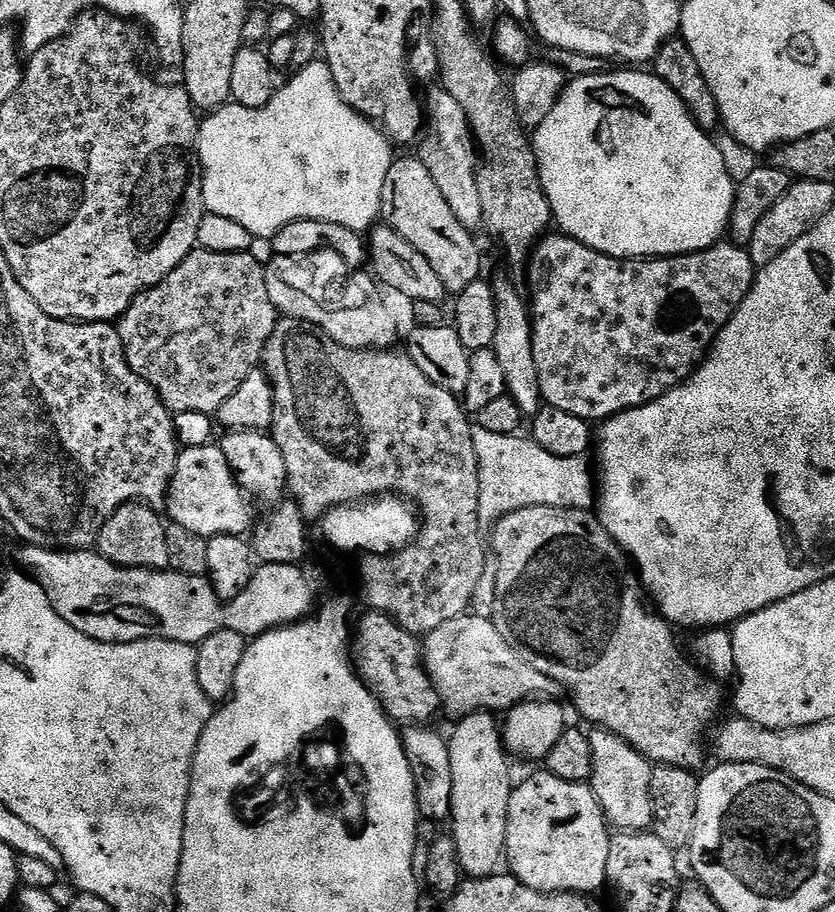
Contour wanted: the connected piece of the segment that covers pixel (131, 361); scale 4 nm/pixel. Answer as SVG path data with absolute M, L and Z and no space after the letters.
M197 247L171 274L162 278L162 282L158 282L158 286L147 288L146 291L134 298L134 302L124 311L124 315L118 321L118 331L128 364L134 370L134 374L138 374L146 382L150 382L150 386L154 386L154 390L160 395L169 412L175 414L186 410L198 410L215 414L222 406L222 402L226 402L226 398L230 398L230 394L234 394L234 390L238 390L238 386L242 386L242 382L246 382L246 374L257 371L261 367L266 342L270 342L270 334L274 334L277 319L278 313L274 302L270 302L270 290L266 290L264 265L259 264L248 252L218 254Z

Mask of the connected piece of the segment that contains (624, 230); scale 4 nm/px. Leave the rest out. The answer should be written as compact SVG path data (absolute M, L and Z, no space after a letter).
M613 70L607 75L595 77L592 82L572 82L567 85L562 98L554 106L546 120L531 133L532 149L536 152L536 161L540 171L540 181L544 187L546 198L552 207L555 223L560 224L559 231L565 236L572 236L578 242L590 246L607 256L617 258L655 258L658 256L685 256L691 252L701 252L713 248L725 239L732 222L732 208L736 204L736 184L728 173L728 164L720 153L713 137L694 122L688 113L688 107L651 71Z

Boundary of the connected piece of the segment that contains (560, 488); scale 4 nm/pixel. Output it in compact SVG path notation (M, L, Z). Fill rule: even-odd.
M479 426L473 427L472 437L480 467L478 510L485 525L495 525L506 514L530 506L588 510L597 503L598 484L594 479L594 468L587 464L584 456L558 458L542 450L542 446L538 446L531 438L523 440L520 434L494 434Z

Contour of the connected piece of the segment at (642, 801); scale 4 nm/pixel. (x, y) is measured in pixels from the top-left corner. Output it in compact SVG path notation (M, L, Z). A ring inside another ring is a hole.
M596 728L588 737L594 754L594 770L590 786L604 811L604 818L613 829L621 832L643 832L651 829L654 806L650 798L650 778L653 763L618 734L605 728Z

